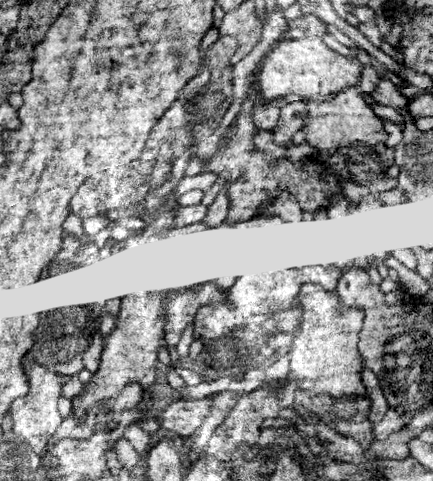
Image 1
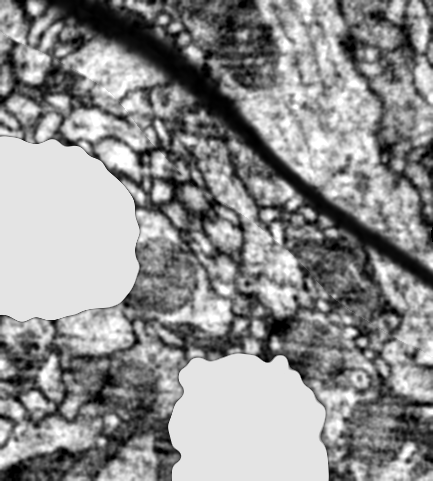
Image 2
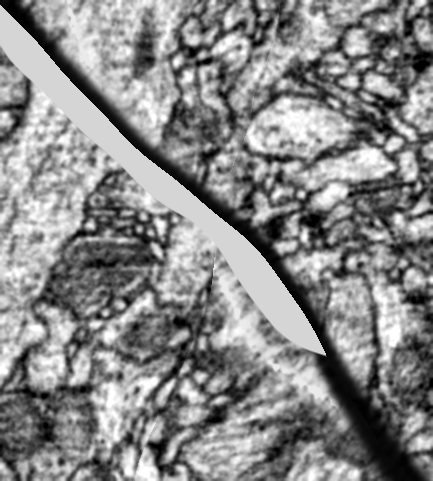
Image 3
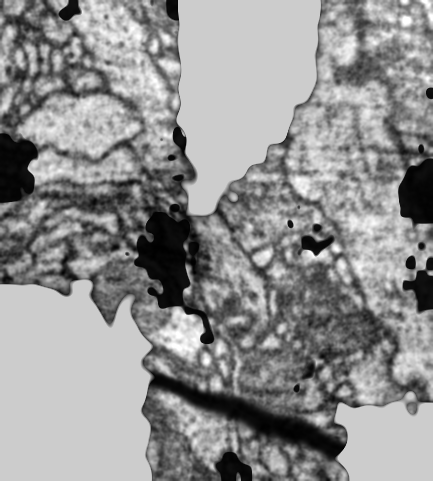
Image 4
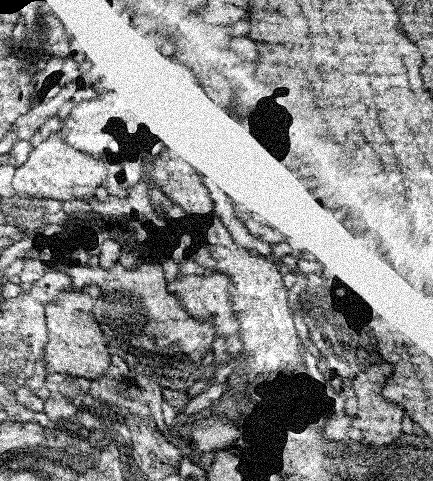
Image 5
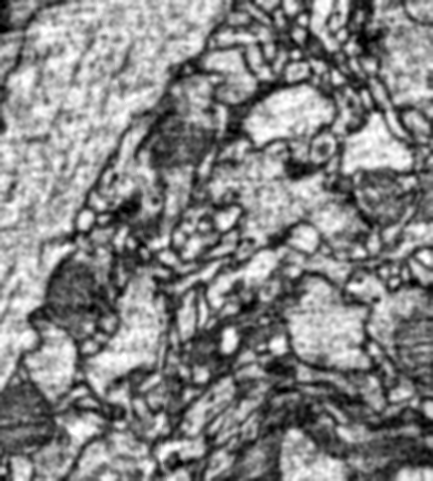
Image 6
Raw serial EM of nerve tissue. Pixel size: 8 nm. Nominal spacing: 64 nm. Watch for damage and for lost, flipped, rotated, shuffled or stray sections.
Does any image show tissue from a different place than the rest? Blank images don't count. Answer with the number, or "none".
none

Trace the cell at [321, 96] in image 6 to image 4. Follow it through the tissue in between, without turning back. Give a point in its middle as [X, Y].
[94, 123]

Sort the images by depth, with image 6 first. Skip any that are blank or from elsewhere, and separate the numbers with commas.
6, 1, 5, 3, 2, 4

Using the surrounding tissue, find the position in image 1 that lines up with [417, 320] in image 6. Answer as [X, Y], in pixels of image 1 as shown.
[404, 331]

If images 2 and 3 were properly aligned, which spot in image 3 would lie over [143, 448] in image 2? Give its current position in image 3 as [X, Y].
[307, 458]

